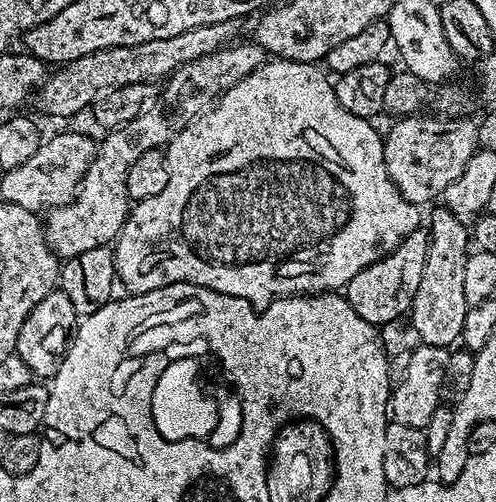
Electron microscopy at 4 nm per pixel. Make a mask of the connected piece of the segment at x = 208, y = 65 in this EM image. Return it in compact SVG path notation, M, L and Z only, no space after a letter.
M238 41L231 46L222 47L216 53L210 53L196 61L188 61L188 65L180 65L180 69L176 69L174 74L165 80L164 86L153 105L144 109L144 113L140 113L140 117L128 121L128 125L117 127L116 130L109 132L105 136L106 140L97 144L94 159L90 162L90 167L86 170L86 176L83 177L81 185L78 186L78 193L74 200L71 203L65 203L62 207L51 207L45 212L44 234L46 244L49 245L55 255L67 260L80 253L88 253L88 249L105 247L117 240L118 234L122 232L122 226L126 224L126 217L132 206L126 193L126 178L128 177L128 169L132 169L133 163L136 162L136 157L140 157L140 153L144 153L153 147L165 148L166 144L172 142L188 124L193 123L203 111L218 100L223 91L226 91L232 85L236 85L236 81L248 77L248 73L255 71L260 64L267 62L268 52L259 46L256 41L242 42Z

